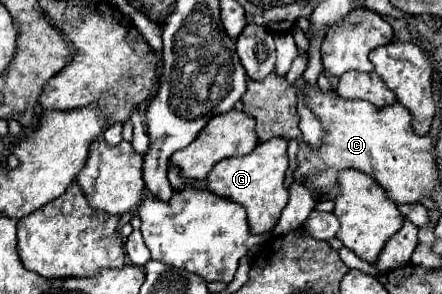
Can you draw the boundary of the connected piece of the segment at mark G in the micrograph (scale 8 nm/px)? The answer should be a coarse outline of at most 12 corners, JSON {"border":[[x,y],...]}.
{"border":[[288,144],[220,160],[208,190],[242,204],[252,234],[288,202]]}

